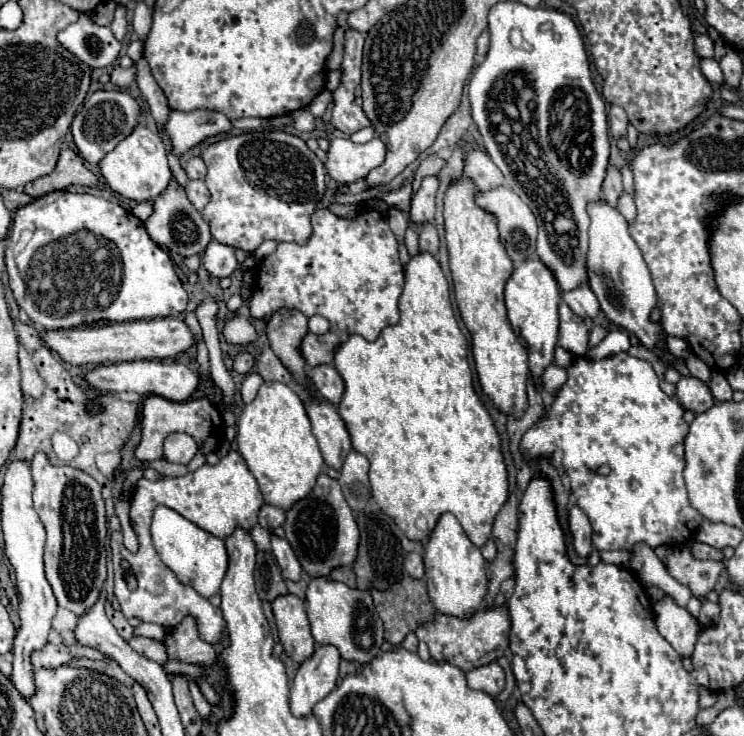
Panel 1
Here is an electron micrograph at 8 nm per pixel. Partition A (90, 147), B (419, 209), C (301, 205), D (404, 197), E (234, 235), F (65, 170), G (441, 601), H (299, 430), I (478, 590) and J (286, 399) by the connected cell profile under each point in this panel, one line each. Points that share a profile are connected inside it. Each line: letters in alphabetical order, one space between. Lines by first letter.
A
B
C E
D
F
G I
H J

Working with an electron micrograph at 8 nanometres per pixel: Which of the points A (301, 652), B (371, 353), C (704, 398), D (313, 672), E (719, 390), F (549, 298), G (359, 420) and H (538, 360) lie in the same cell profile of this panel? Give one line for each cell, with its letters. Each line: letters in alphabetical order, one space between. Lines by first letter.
A
B G
C
D
E
F H

